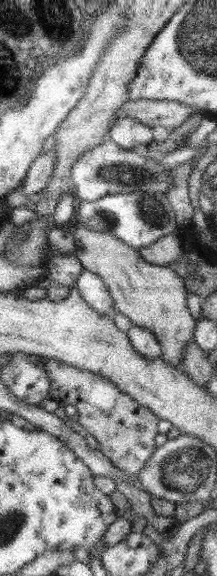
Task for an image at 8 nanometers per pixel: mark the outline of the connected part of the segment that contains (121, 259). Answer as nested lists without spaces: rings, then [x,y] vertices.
[[[72,222],[70,226],[76,246],[74,253],[83,268],[102,278],[118,312],[128,316],[134,325],[149,330],[158,339],[163,352],[162,360],[168,366],[182,370],[183,352],[189,340],[193,340],[194,326],[197,325],[186,306],[184,279],[168,266],[146,262],[137,249],[124,244],[112,234],[88,230],[77,222]]]

